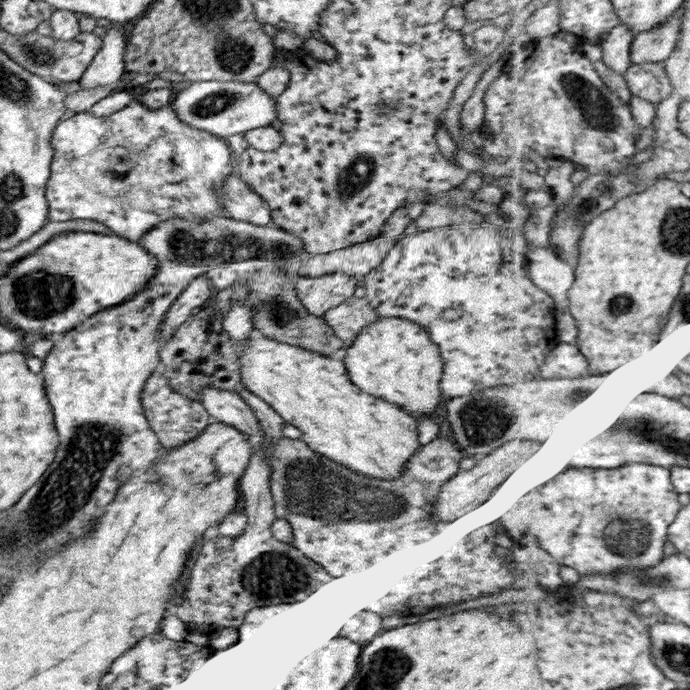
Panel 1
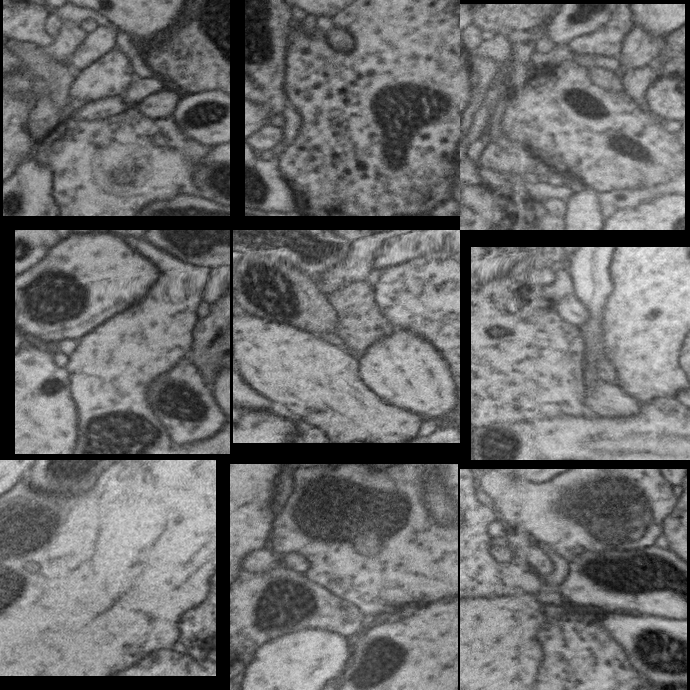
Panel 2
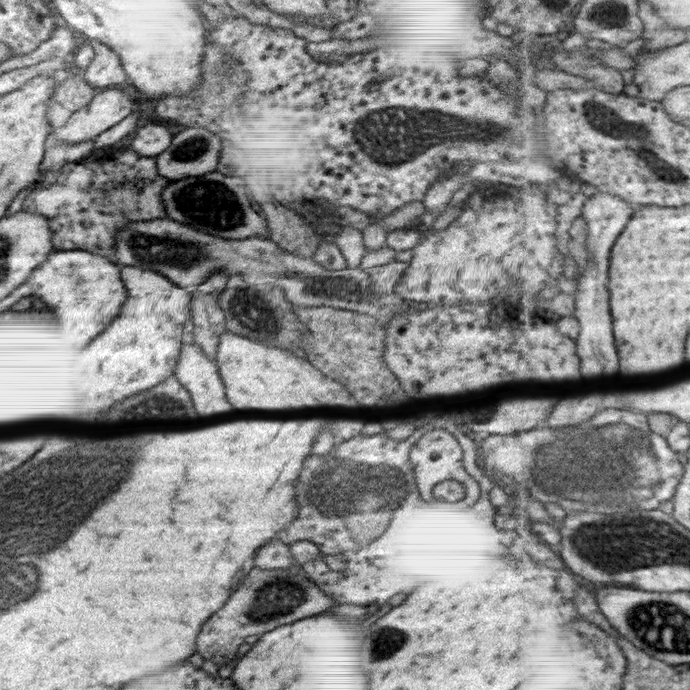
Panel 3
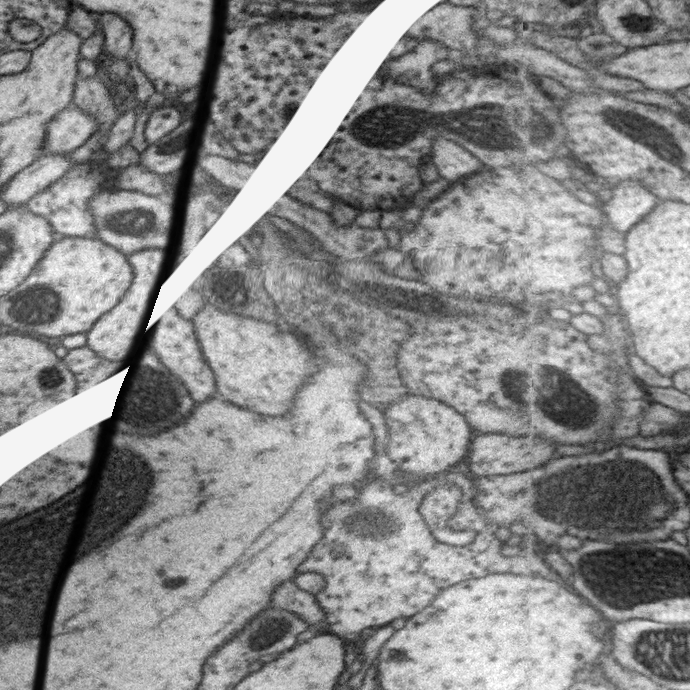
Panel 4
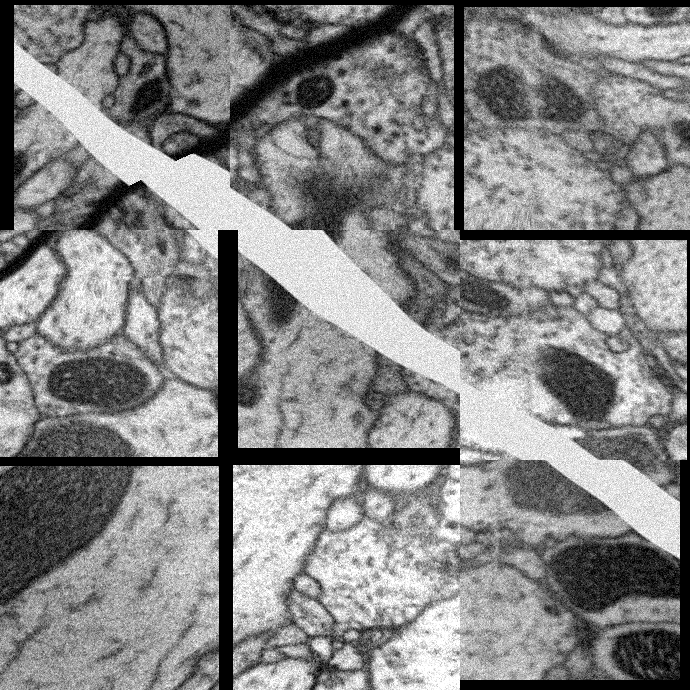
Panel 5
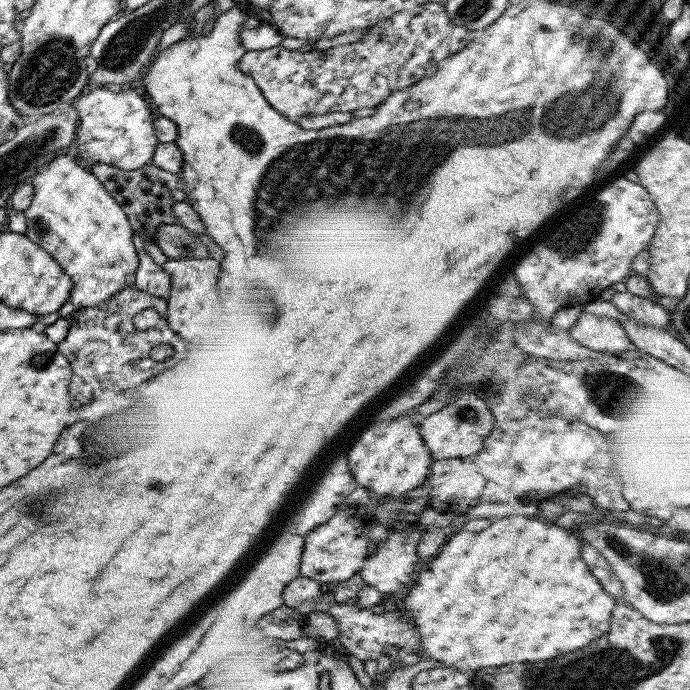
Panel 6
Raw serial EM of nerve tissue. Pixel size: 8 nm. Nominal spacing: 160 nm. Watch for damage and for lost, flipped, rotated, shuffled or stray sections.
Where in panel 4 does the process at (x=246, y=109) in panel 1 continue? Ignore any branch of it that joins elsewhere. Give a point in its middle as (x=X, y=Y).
(x=178, y=148)

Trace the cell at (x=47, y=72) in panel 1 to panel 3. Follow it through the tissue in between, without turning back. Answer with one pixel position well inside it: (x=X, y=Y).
(x=104, y=70)

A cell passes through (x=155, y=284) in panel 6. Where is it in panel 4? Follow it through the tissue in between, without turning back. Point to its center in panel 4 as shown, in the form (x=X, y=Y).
(x=174, y=343)

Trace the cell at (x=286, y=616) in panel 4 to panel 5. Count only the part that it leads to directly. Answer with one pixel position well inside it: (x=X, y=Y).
(x=212, y=667)

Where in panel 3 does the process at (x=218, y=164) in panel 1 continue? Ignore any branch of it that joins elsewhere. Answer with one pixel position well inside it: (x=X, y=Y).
(x=85, y=203)

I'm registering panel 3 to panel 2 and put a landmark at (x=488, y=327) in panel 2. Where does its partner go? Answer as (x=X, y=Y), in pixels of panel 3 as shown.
(x=480, y=336)

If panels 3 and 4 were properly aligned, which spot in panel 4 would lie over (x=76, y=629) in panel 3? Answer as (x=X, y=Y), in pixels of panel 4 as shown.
(x=76, y=655)

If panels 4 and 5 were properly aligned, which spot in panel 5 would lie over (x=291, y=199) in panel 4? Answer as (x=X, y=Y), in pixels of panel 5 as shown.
(x=292, y=154)

